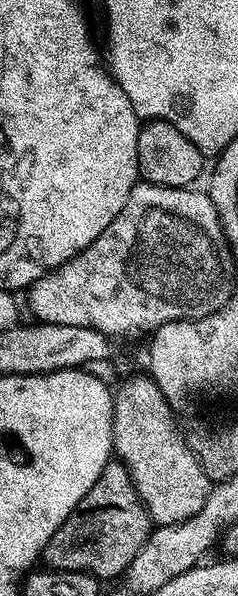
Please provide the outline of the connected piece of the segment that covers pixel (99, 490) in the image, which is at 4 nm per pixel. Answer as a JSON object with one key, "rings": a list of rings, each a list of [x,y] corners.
{"rings":[[[109,461],[102,469],[98,481],[78,501],[76,510],[62,521],[62,525],[44,546],[42,559],[49,568],[59,571],[86,571],[90,575],[103,577],[123,572],[134,561],[138,549],[154,529],[146,505],[136,492],[132,473],[127,464]]]}

